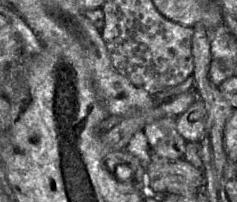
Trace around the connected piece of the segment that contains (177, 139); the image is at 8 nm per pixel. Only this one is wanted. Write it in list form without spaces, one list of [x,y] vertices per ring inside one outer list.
[[[164,117],[144,127],[152,154],[170,159],[184,158],[187,141],[176,129],[176,118]]]

